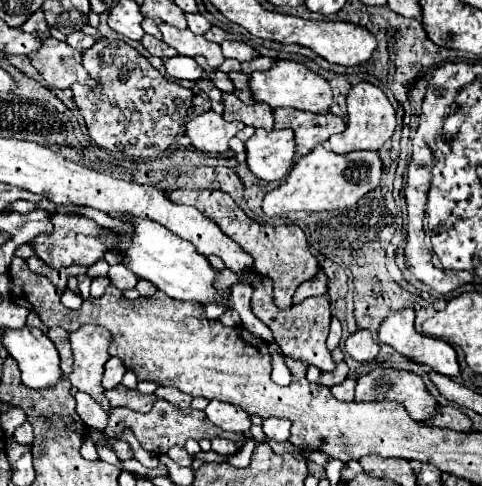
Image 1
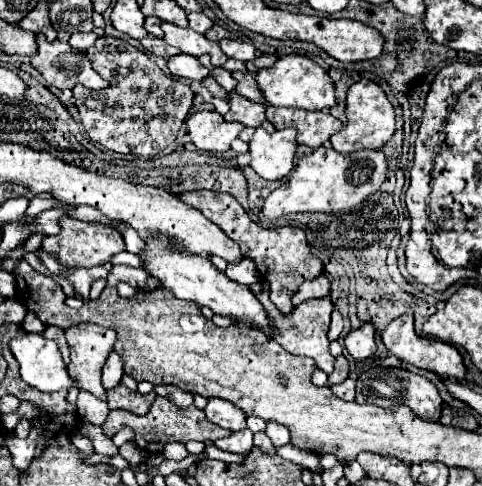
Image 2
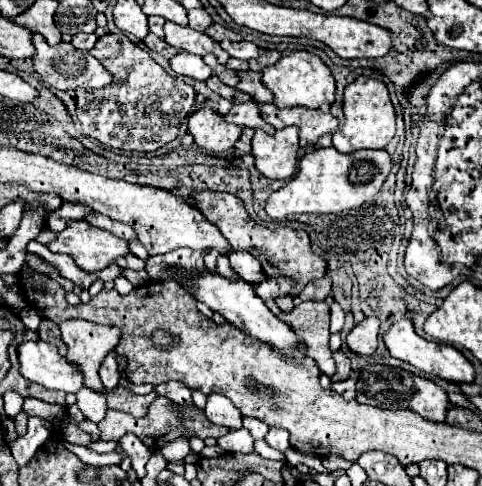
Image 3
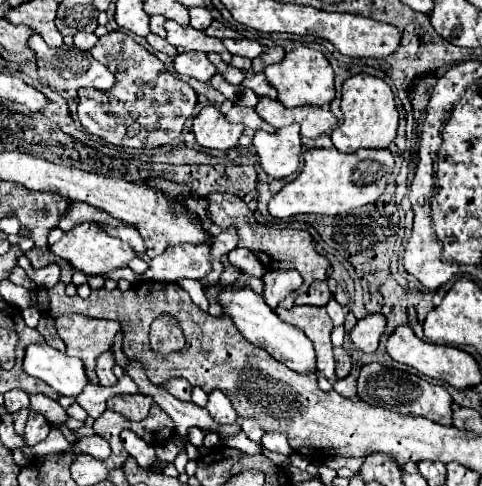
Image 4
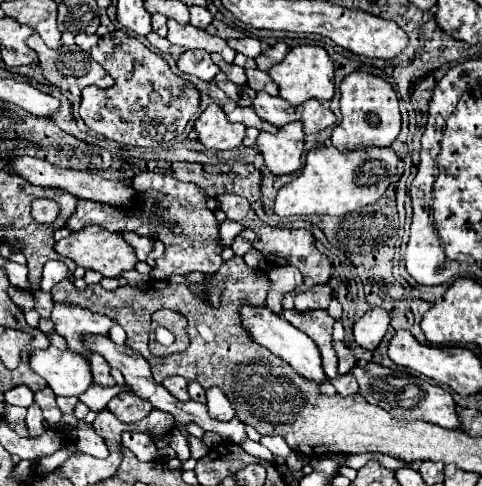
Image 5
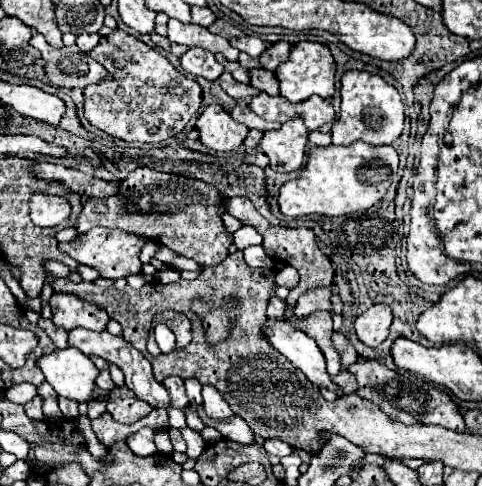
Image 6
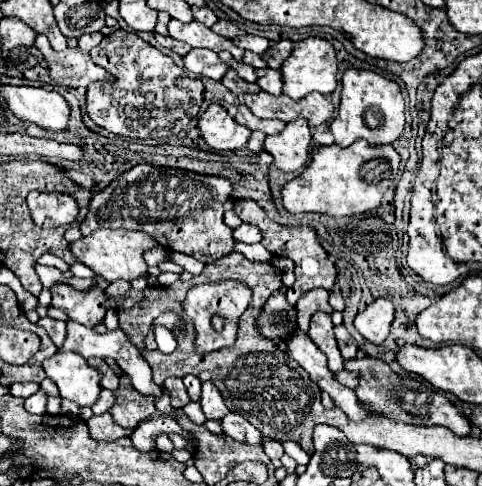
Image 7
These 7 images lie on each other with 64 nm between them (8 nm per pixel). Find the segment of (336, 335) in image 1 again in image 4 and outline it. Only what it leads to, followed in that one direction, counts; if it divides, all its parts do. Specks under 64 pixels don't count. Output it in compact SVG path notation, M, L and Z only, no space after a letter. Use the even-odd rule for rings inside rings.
M334 298L326 304L326 310L328 310L328 314L330 314L334 326L340 326L340 324L344 322L344 310L342 310L342 306L340 306Z

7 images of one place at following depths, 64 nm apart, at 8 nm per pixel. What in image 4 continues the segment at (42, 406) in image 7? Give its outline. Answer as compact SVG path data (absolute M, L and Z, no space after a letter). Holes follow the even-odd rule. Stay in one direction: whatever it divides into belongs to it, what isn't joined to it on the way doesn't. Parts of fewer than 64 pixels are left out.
M30 410L30 416L28 416L28 422L26 422L26 432L24 432L26 444L28 444L28 446L38 444L40 440L44 440L44 438L48 436L50 428L52 428L50 422L48 422L42 414Z

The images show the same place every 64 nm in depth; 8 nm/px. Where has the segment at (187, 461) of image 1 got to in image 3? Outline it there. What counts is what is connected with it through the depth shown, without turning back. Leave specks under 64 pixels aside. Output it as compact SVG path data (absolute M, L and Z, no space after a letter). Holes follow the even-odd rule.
M176 438L170 443L166 443L160 448L160 454L168 460L168 462L176 462L176 460L182 460L186 454L188 454L188 442L182 438Z

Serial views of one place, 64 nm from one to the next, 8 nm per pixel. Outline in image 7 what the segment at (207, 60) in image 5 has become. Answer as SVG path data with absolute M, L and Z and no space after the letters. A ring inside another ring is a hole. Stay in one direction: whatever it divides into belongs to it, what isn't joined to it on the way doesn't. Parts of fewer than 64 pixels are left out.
M192 48L184 56L184 66L194 76L208 76L212 80L222 80L228 72L228 64L220 60L220 56L208 48Z

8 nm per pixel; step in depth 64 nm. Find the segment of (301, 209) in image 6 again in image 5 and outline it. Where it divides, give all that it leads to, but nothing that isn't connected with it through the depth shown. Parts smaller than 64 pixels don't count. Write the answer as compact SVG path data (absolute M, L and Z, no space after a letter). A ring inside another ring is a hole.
M316 146L308 150L302 174L280 188L274 212L282 218L306 214L344 216L380 200L390 184L390 178L396 174L396 168L398 156L394 148L358 148L340 152L334 146Z

